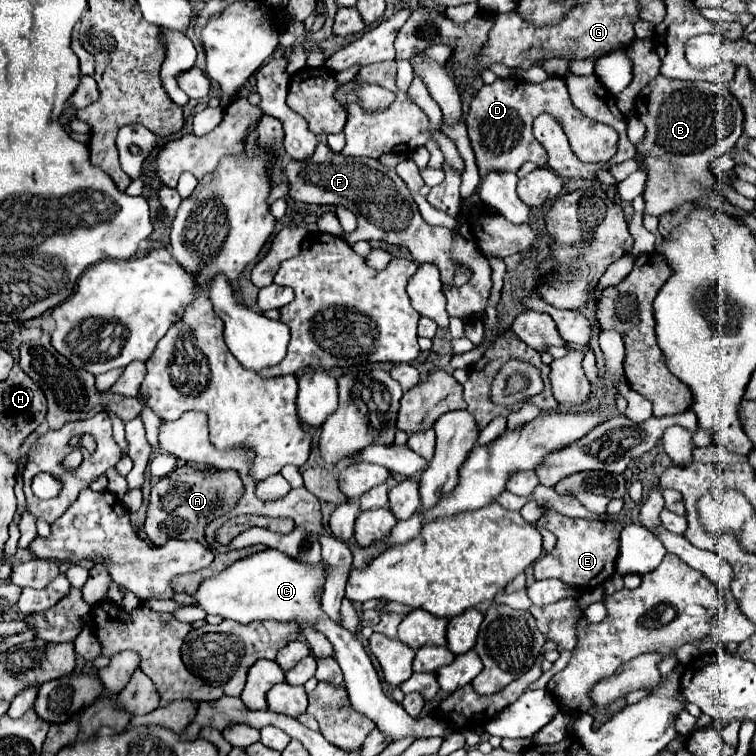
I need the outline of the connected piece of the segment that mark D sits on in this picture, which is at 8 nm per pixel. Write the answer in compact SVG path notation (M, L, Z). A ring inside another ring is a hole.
M499 77L495 83L483 85L479 89L479 93L473 97L469 105L469 115L465 119L465 125L467 125L469 139L471 139L475 157L477 157L481 181L493 171L513 171L515 173L527 161L533 161L539 167L547 165L547 152L531 133L533 119L541 113L563 115L565 121L583 119L585 125L599 125L599 123L593 123L581 117L581 113L577 113L577 109L573 107L569 99L567 85L561 77L551 77L541 85L525 83L519 77L505 77L505 79Z

